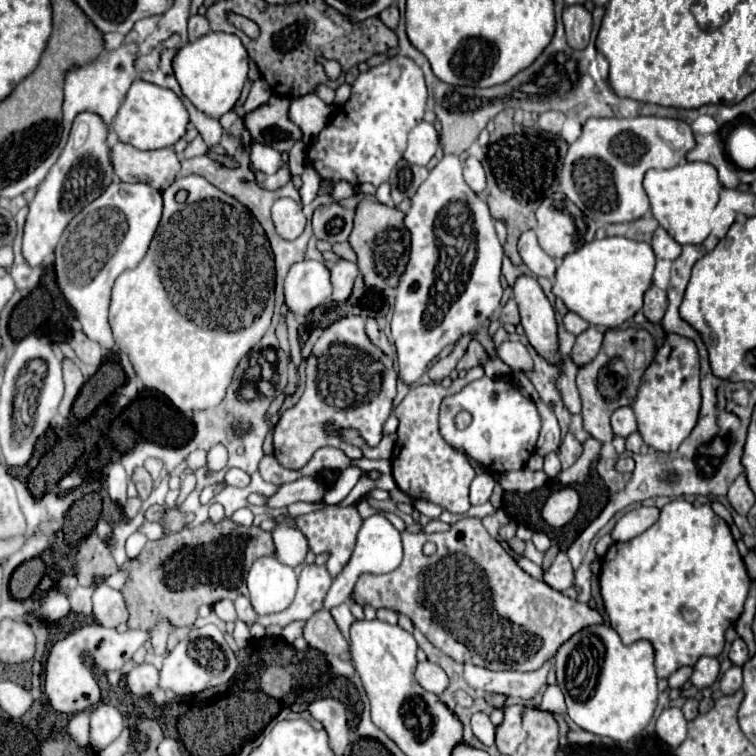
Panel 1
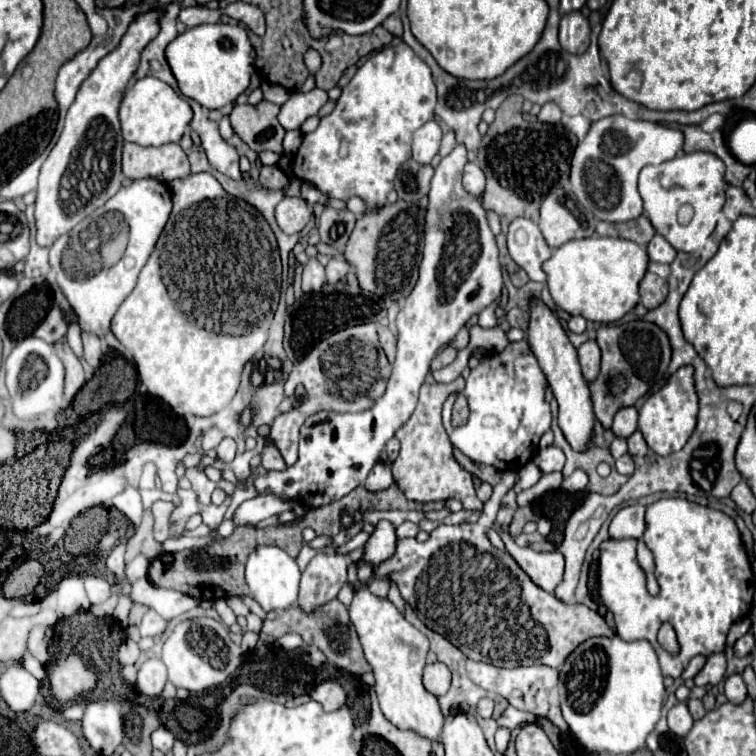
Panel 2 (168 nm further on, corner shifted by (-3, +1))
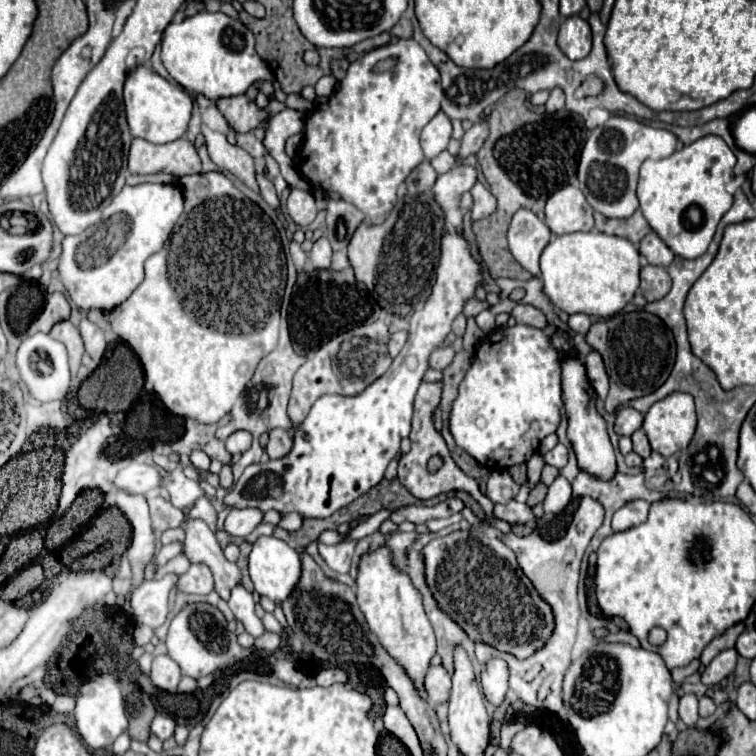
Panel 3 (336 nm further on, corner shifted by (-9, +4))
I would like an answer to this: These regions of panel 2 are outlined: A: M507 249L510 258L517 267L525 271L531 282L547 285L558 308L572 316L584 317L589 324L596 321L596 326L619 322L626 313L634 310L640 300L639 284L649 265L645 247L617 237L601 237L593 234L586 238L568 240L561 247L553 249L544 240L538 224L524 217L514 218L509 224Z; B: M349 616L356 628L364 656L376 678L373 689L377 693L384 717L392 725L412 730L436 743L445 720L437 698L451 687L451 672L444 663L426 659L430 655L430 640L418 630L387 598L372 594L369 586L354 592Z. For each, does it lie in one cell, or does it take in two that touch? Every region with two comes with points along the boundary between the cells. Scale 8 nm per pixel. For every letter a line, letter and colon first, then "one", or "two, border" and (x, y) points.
A: two, border (553, 249), (551, 254), (541, 264), (545, 284)
B: two, border (428, 661), (423, 666), (422, 685), (436, 698)

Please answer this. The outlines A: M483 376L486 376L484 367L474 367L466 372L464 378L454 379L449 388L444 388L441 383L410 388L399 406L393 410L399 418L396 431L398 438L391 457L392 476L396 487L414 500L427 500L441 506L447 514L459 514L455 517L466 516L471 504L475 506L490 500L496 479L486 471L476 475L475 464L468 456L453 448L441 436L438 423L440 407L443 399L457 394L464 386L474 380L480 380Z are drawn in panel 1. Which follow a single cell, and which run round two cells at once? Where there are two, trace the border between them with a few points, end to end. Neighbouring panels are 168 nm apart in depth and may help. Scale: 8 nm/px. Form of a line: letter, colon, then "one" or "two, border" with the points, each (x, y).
A: two, border (475, 474), (469, 485), (470, 504)

